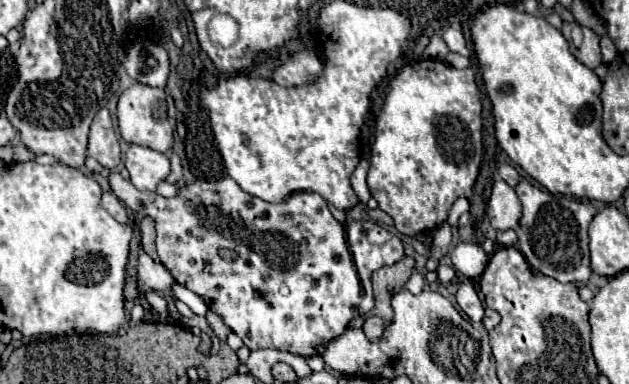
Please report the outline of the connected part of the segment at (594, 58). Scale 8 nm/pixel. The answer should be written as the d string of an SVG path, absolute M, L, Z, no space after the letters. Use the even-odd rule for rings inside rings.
M582 28L584 30L584 42L580 48L576 48L570 42L570 52L588 68L596 68L602 64L602 54L600 54L600 38L590 30L590 28Z

